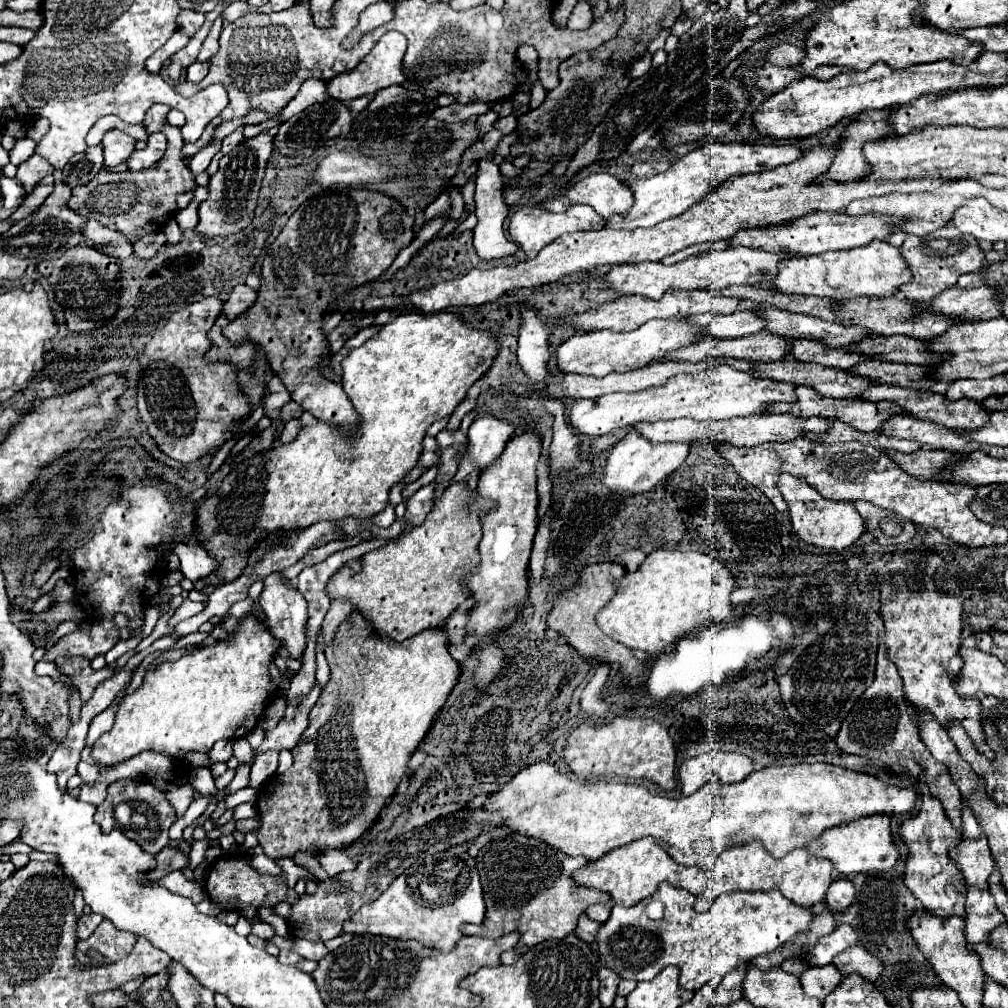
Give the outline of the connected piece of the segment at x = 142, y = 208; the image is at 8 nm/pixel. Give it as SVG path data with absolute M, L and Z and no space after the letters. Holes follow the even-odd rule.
M166 127L162 133L168 137L168 149L166 155L154 163L148 169L142 169L138 173L126 171L126 173L110 173L100 171L88 185L74 187L74 193L70 201L66 203L74 213L96 219L104 227L120 231L128 241L136 241L148 233L162 231L168 217L176 213L176 197L184 191L190 191L196 187L194 175L188 169L188 161L182 157L182 135L178 127ZM150 199L160 201L158 207L150 205Z

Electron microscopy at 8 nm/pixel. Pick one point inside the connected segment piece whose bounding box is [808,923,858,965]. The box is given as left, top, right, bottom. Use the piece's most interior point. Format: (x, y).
(829, 946)

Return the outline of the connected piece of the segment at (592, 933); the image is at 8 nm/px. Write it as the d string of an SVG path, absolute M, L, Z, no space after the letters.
M580 915L578 925L576 925L576 929L574 929L574 935L580 937L582 941L586 941L588 945L594 945L594 939L596 939L598 929L600 929L600 923L590 921L586 915Z

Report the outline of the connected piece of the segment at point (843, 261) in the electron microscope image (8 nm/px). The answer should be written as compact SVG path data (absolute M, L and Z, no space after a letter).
M872 241L872 245L864 245L860 249L828 251L820 255L780 261L774 287L780 289L782 293L814 295L814 297L830 297L834 301L848 301L856 297L870 297L870 299L892 297L900 291L902 285L910 281L912 281L912 271L906 259L902 257L900 249L886 241Z

